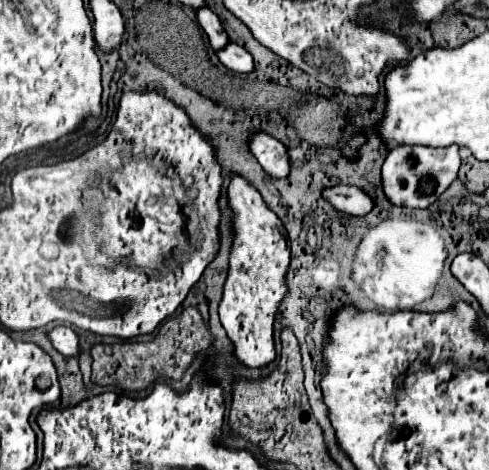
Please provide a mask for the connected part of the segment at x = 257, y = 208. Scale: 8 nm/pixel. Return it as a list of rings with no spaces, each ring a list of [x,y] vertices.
[[[240,175],[232,177],[232,183],[228,187],[228,201],[234,209],[236,237],[218,313],[228,339],[234,345],[232,353],[236,359],[248,369],[258,369],[270,365],[276,359],[274,319],[278,305],[288,295],[286,273],[290,265],[290,241],[278,215],[266,207],[262,195]]]

